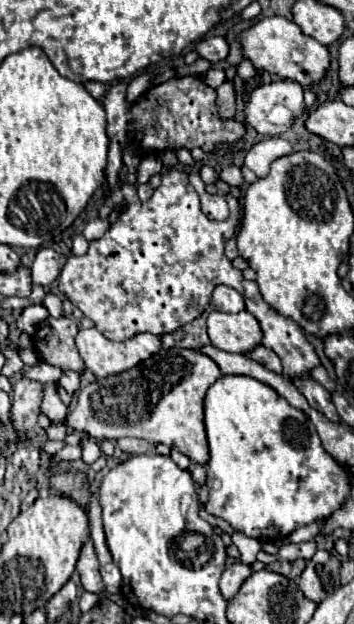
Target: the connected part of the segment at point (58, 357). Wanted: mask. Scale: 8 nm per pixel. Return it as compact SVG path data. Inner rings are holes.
M62 315L60 319L46 319L32 335L32 343L44 363L58 367L60 371L76 371L84 377L86 369L82 369L82 359L74 345L76 333L76 321Z

